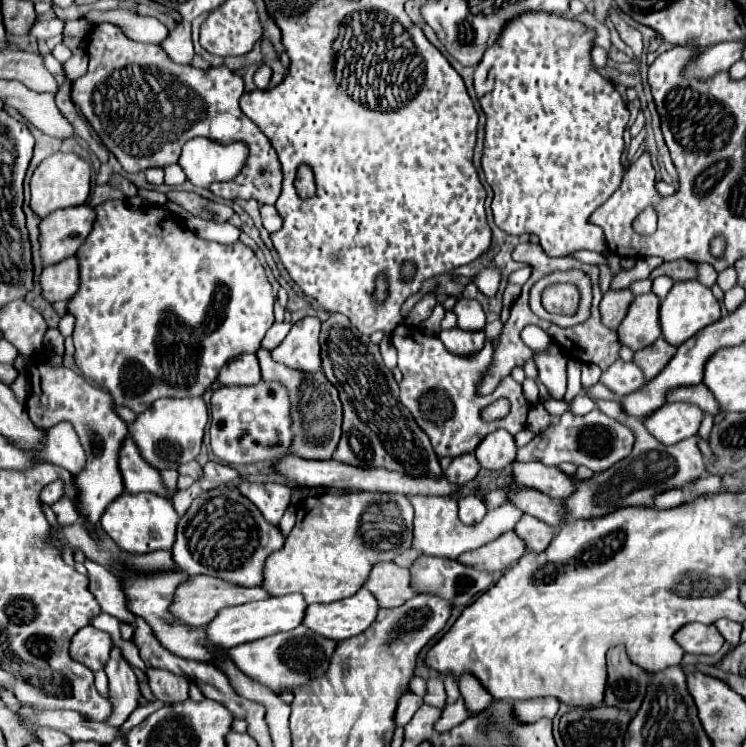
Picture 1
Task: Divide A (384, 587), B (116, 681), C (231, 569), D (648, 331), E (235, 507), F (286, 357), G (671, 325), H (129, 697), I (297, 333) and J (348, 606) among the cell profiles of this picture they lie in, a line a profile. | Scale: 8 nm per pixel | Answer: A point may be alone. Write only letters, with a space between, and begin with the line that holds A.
A
B H
C E
D
F I
G
J

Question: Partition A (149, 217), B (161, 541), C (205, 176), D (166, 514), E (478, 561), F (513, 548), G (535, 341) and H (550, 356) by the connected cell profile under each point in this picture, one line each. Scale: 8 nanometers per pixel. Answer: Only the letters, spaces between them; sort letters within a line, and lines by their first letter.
A
B D
C
E F
G
H

